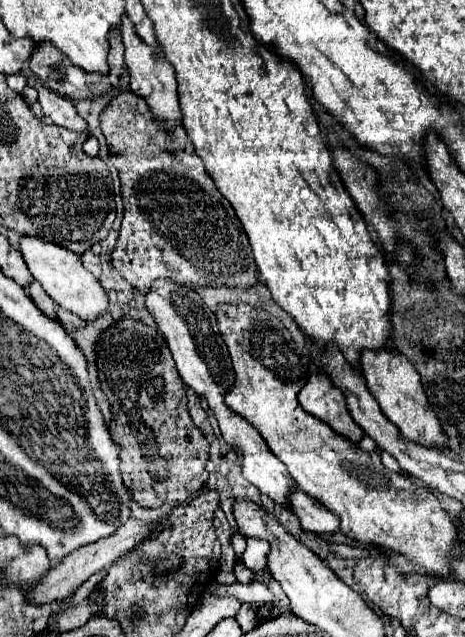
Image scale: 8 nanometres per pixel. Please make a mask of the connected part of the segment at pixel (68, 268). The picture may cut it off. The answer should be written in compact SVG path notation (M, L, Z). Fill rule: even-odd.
M23 237L19 243L19 251L23 253L23 259L25 259L31 275L43 285L43 289L51 295L51 299L59 307L79 315L85 321L95 321L109 309L107 291L101 287L99 279L95 279L83 267L81 257L75 255L73 251L59 247L59 245L53 245L53 243L47 243L39 237Z

